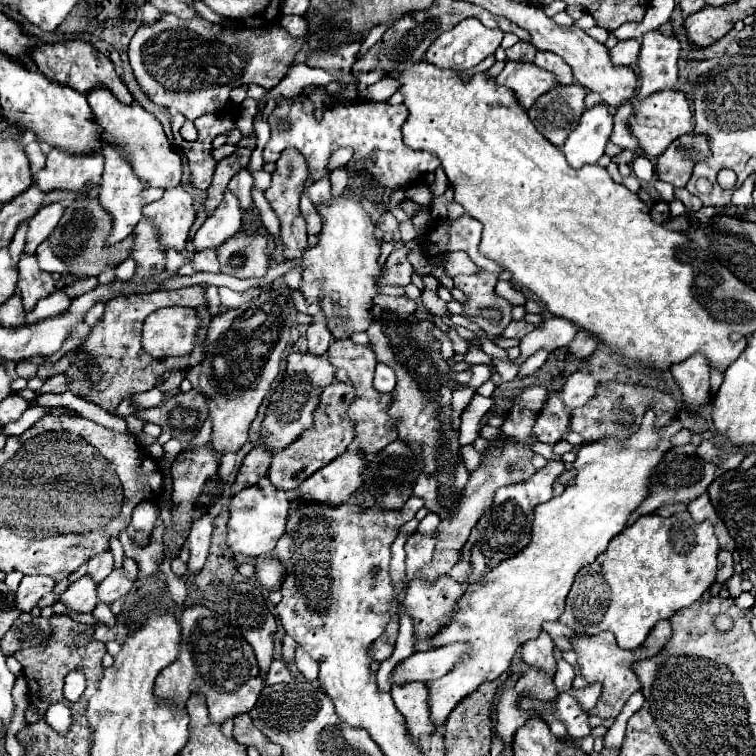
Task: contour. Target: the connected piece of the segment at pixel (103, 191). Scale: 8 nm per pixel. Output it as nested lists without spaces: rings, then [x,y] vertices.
[[[105,144],[103,154],[105,154],[105,170],[103,170],[103,180],[101,180],[101,186],[99,186],[97,200],[113,220],[113,228],[111,228],[109,238],[107,238],[107,244],[115,244],[115,242],[121,242],[123,238],[127,238],[133,232],[133,228],[141,220],[141,208],[149,202],[153,202],[153,200],[159,200],[163,196],[163,190],[141,186],[139,178],[135,176],[133,168],[123,158],[119,148],[115,148],[111,144]]]

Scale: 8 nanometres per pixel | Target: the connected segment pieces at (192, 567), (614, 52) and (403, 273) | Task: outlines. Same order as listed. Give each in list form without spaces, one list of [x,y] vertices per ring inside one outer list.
[[[209,514],[201,516],[199,520],[195,520],[191,524],[191,532],[189,532],[189,550],[191,550],[191,558],[189,558],[189,574],[199,574],[205,558],[209,554],[209,542],[211,542],[211,534],[213,534],[213,518]]]
[[[623,40],[617,42],[617,46],[609,48],[609,56],[613,60],[613,66],[629,66],[633,68],[639,54],[639,42],[637,40]]]
[[[405,248],[393,252],[385,264],[383,274],[379,276],[379,286],[407,286],[413,276],[413,266],[407,260]]]

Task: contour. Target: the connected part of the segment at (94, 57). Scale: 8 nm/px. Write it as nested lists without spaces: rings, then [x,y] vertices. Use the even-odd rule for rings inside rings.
[[[37,40],[37,46],[33,48],[31,54],[33,54],[37,68],[45,76],[53,78],[53,82],[61,82],[63,86],[73,86],[73,90],[81,90],[83,94],[87,94],[91,90],[91,86],[109,86],[109,90],[113,90],[113,94],[117,94],[117,98],[121,98],[121,102],[133,102],[133,96],[127,90],[127,86],[121,82],[121,78],[117,76],[113,62],[105,54],[97,52],[87,42],[69,40],[69,42],[61,42],[61,44],[41,44]]]

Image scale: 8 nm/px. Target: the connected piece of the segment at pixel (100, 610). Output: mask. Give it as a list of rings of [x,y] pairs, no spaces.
[[[99,604],[95,610],[93,610],[93,616],[99,620],[99,622],[105,622],[109,628],[113,628],[117,624],[117,618],[113,616],[111,608],[107,604]]]

